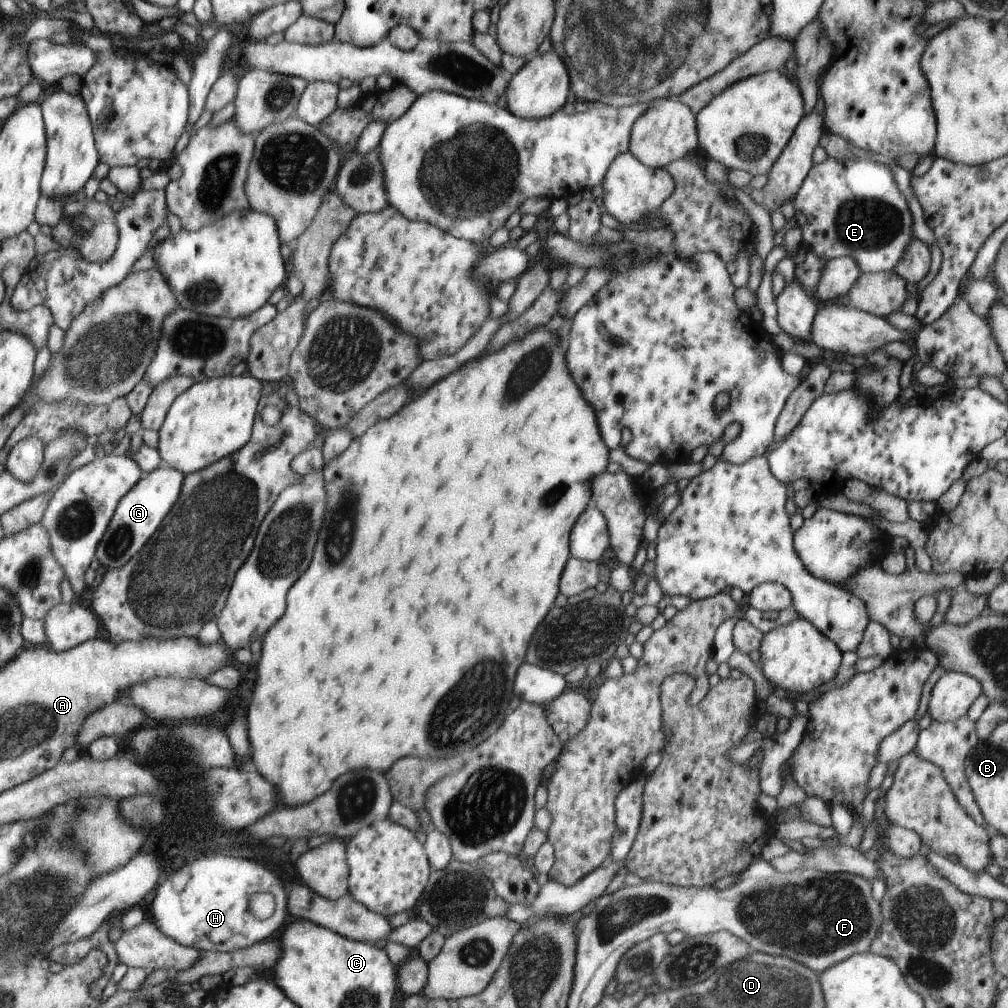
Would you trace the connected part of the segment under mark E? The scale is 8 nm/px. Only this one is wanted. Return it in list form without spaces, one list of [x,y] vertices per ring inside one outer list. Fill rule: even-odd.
[[[828,157],[822,163],[813,164],[807,177],[804,179],[802,186],[800,186],[800,190],[798,190],[797,195],[792,201],[797,226],[800,226],[800,230],[802,230],[803,244],[808,244],[812,252],[816,252],[816,256],[820,256],[820,258],[833,259],[836,257],[850,256],[850,258],[854,258],[854,260],[858,262],[861,273],[894,271],[897,262],[900,262],[900,258],[902,258],[902,254],[904,254],[904,250],[906,250],[906,246],[910,244],[912,238],[915,238],[914,234],[912,234],[912,212],[910,212],[904,194],[900,192],[896,185],[896,180],[894,180],[892,170],[890,170],[888,165],[878,161],[873,161],[870,158],[846,158],[844,160]]]

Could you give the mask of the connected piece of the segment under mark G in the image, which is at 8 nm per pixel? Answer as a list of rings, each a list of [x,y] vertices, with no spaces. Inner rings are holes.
[[[163,463],[156,470],[143,474],[139,484],[120,499],[102,540],[98,542],[96,558],[104,568],[122,568],[135,554],[144,550],[144,546],[162,527],[167,514],[179,500],[185,480],[186,476],[180,470],[174,470]]]

